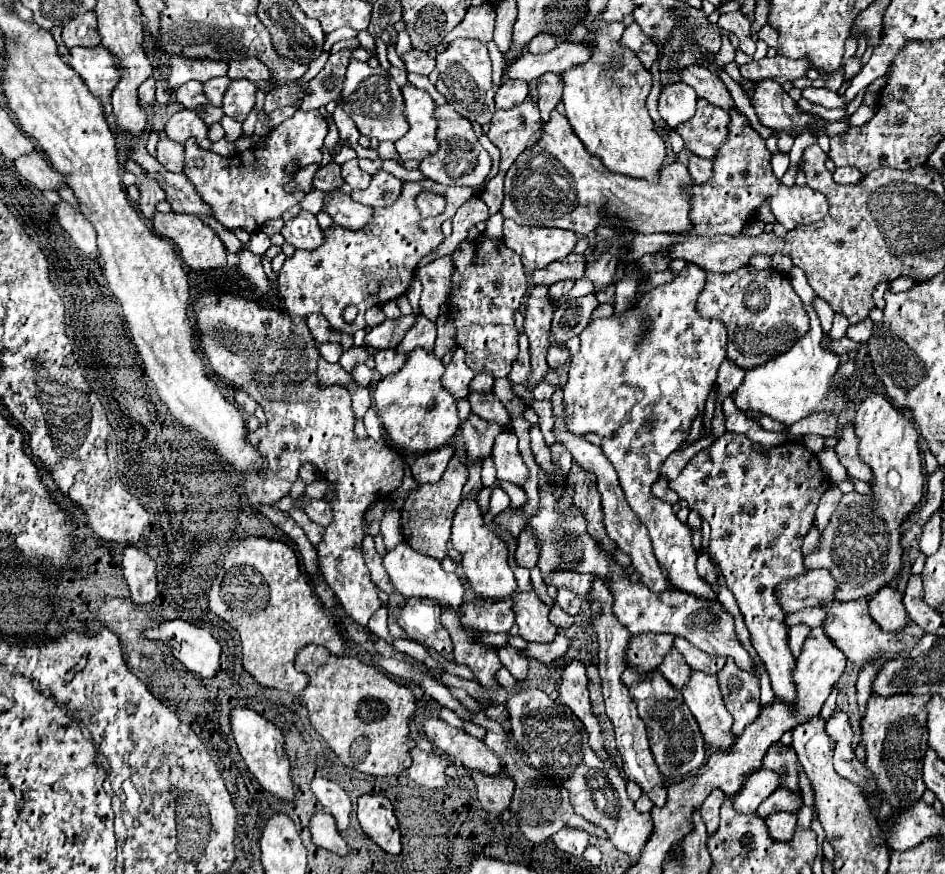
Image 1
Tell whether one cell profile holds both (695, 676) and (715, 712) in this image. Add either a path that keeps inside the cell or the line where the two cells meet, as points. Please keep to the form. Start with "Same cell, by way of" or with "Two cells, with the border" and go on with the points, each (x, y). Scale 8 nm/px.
Same cell, by way of (700, 698)

